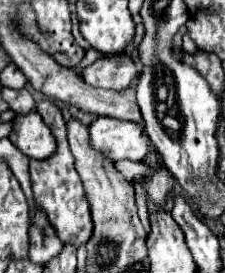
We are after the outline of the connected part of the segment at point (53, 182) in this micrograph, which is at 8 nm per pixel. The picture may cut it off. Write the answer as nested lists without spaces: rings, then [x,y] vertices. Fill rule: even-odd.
[[[40,101],[36,105],[36,111],[42,115],[46,125],[50,127],[52,135],[56,137],[56,151],[48,159],[30,159],[30,177],[32,177],[32,189],[34,189],[34,199],[36,205],[46,213],[50,225],[56,229],[58,239],[64,245],[74,245],[80,247],[84,245],[90,235],[92,235],[92,217],[90,217],[90,205],[84,197],[84,187],[82,181],[74,169],[74,157],[70,153],[68,137],[66,137],[66,121],[62,119],[62,113],[56,103],[52,101]]]

